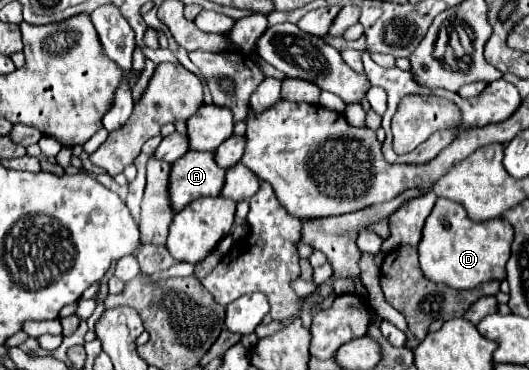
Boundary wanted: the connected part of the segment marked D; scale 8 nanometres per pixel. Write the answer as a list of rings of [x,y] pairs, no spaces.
[[[439,197],[423,227],[423,239],[419,243],[419,263],[427,279],[435,283],[447,283],[455,289],[473,289],[485,281],[505,279],[505,263],[511,255],[511,241],[513,229],[507,221],[471,221],[461,203]]]

